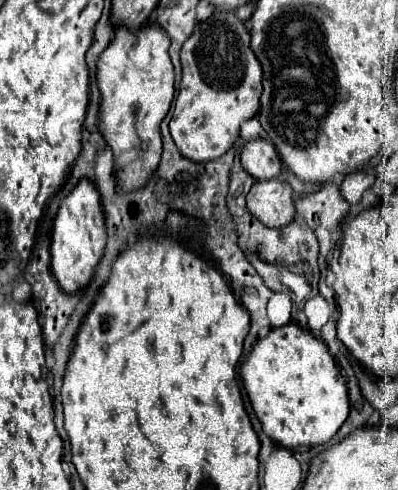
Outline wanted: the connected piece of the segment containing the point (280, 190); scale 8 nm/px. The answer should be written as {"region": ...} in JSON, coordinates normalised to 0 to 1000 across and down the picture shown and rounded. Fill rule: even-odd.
{"region":[[[704,363],[638,371],[618,396],[618,420],[638,445],[678,465],[709,465],[739,445],[734,384]]]}

